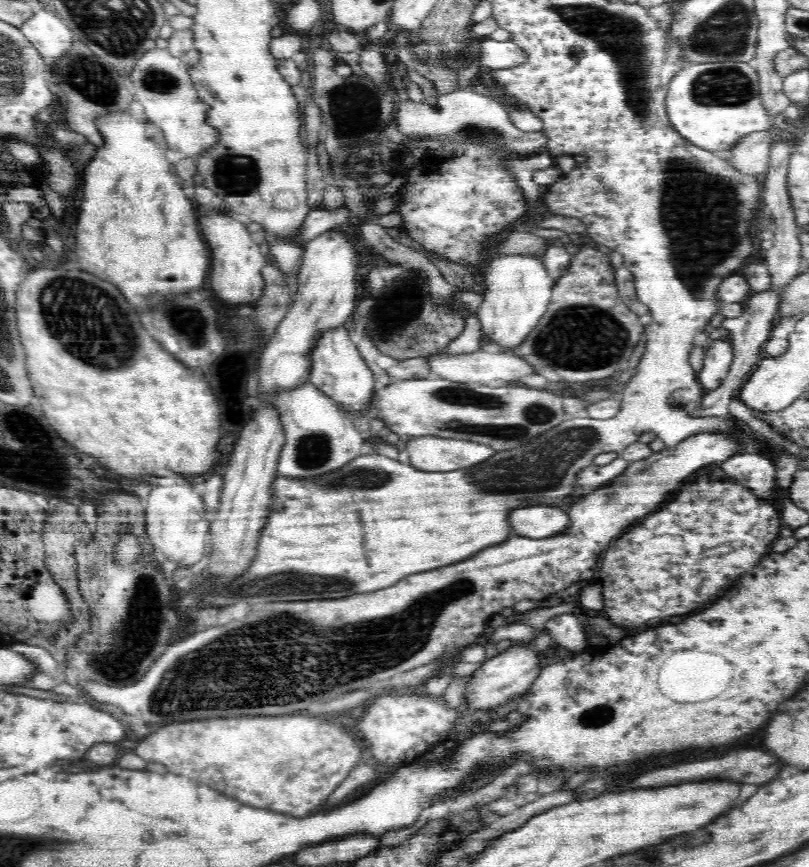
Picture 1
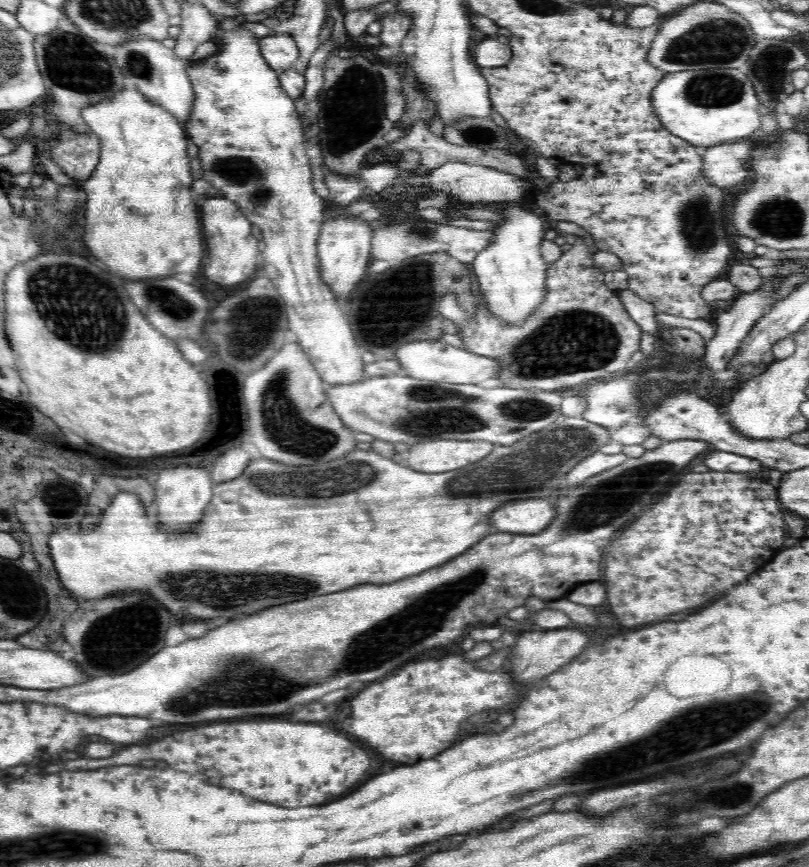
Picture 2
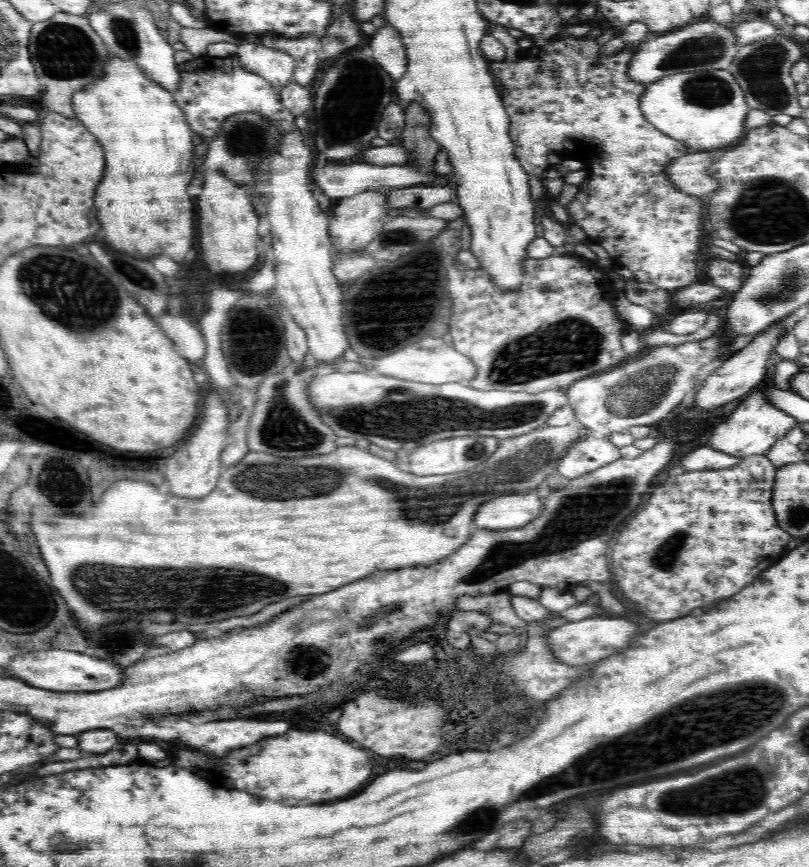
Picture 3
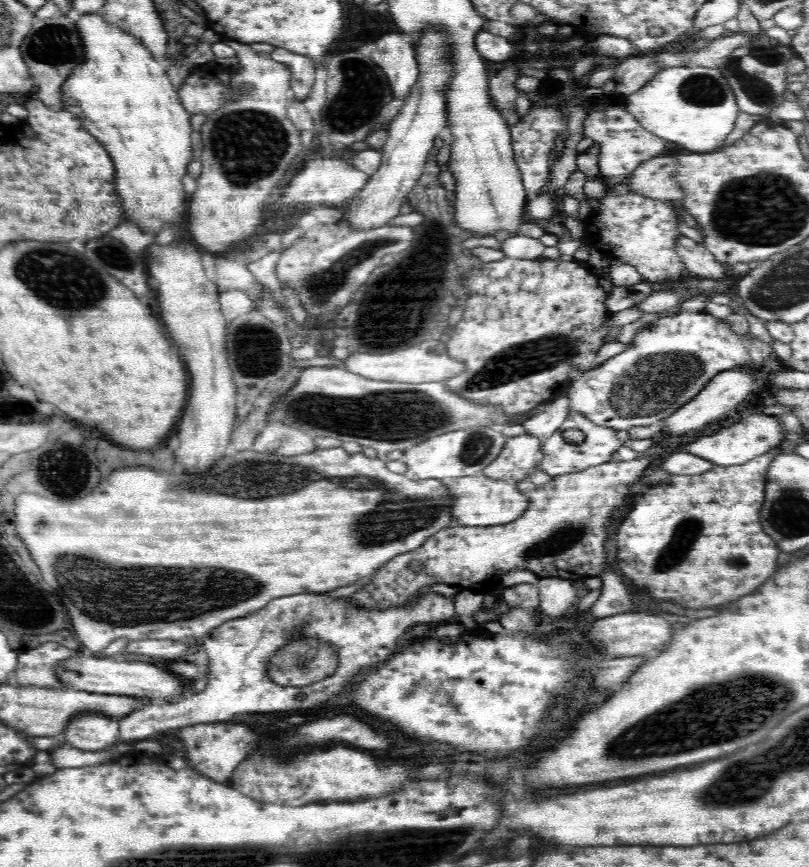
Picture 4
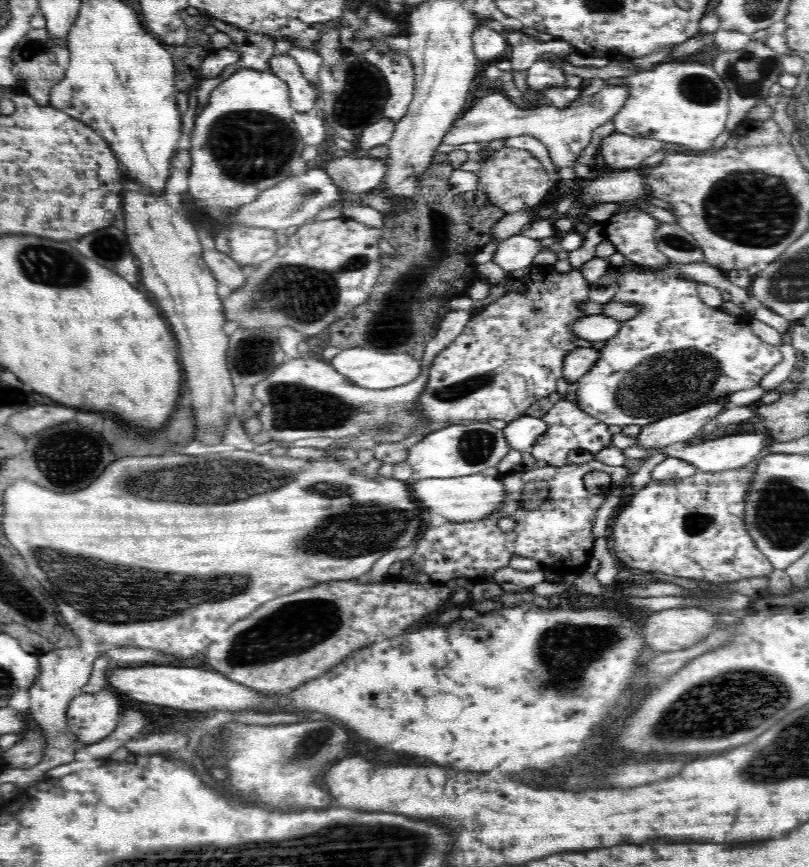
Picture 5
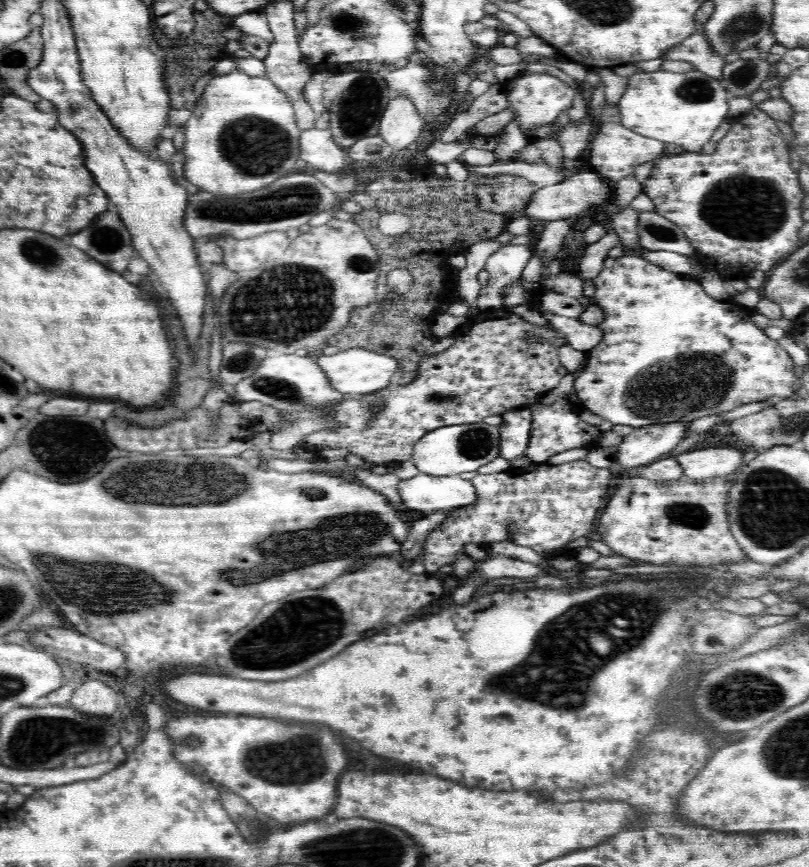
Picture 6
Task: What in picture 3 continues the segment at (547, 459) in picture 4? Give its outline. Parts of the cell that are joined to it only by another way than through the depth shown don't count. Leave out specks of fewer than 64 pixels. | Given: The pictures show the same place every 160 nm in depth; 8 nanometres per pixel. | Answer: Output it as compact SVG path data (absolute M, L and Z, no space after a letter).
M586 434L584 438L570 445L555 470L564 478L572 480L620 458L622 458L620 450L608 437L600 440L594 438L592 434Z

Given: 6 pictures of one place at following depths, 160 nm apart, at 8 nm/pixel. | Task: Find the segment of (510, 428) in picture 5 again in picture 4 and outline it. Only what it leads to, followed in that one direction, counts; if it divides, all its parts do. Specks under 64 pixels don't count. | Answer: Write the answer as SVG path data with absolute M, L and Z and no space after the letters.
M567 392L556 395L551 402L551 407L530 417L528 422L524 422L524 429L530 436L538 438L549 438L558 428L566 422L566 417L570 412L570 399Z

